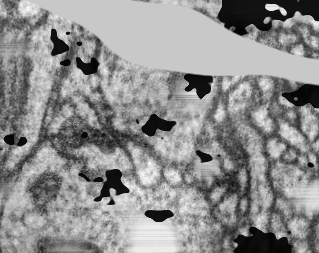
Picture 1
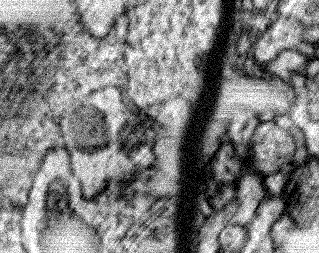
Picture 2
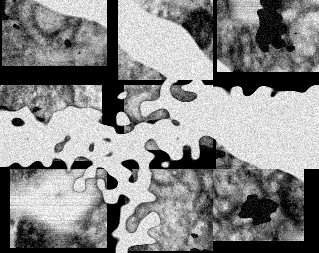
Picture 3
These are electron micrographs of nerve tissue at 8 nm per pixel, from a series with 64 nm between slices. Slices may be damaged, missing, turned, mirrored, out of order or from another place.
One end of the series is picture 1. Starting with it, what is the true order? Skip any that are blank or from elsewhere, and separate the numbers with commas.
1, 2, 3

